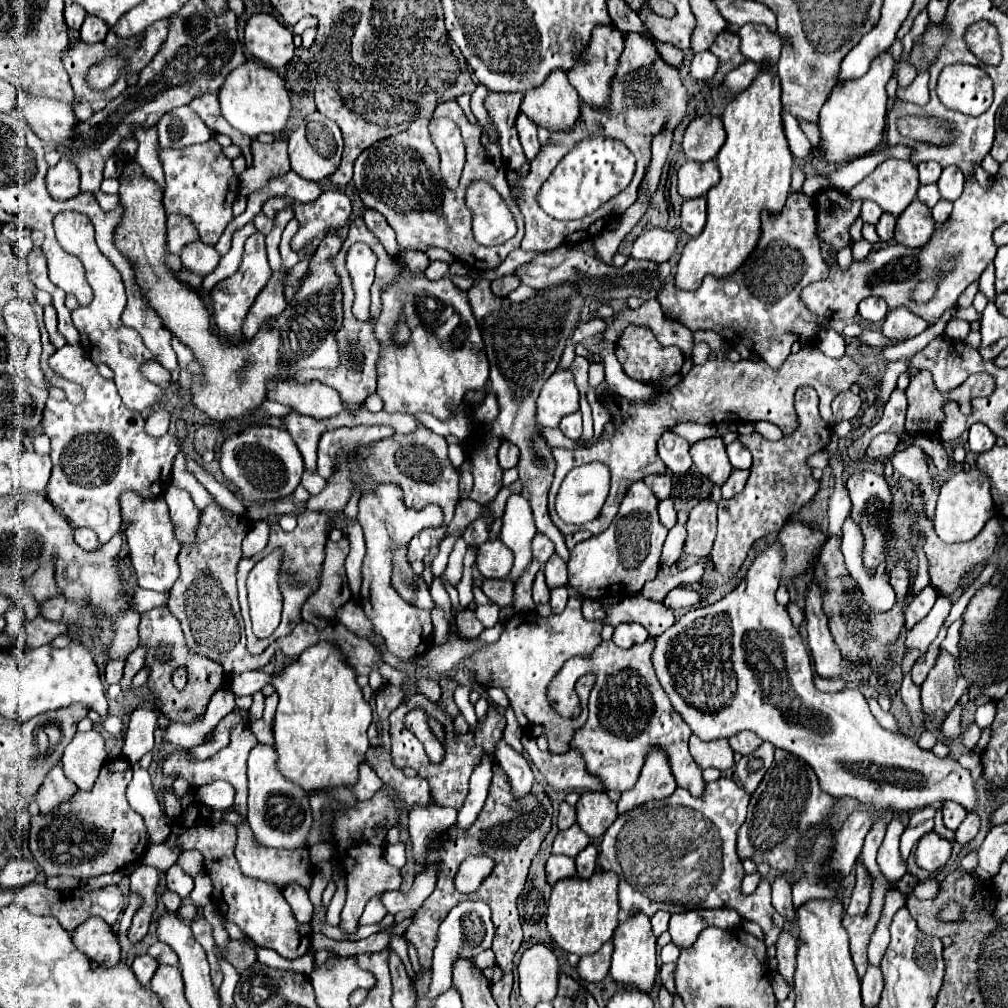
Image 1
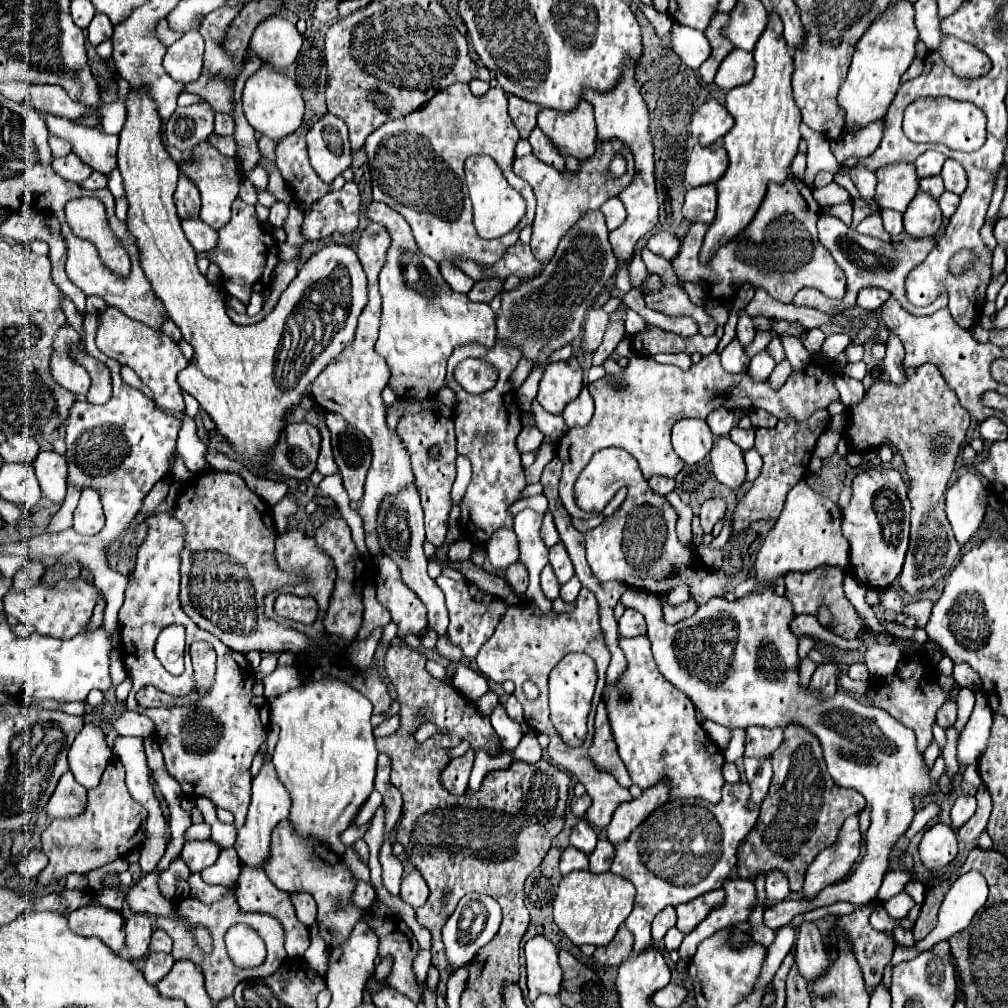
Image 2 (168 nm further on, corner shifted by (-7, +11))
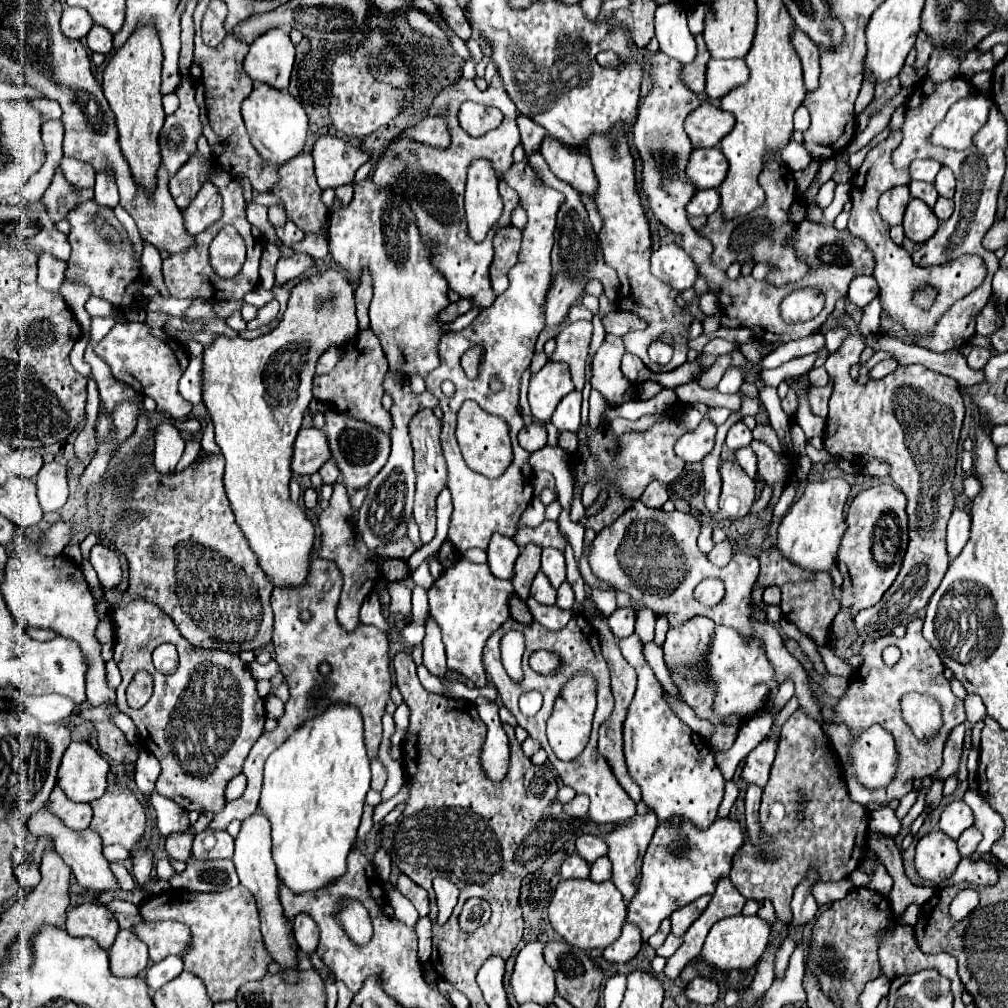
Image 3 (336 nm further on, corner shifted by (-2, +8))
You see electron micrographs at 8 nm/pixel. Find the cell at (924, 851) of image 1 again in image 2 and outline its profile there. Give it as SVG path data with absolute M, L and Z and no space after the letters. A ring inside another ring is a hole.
M936 823L926 829L920 841L920 861L926 869L946 867L958 853L958 839L950 825Z

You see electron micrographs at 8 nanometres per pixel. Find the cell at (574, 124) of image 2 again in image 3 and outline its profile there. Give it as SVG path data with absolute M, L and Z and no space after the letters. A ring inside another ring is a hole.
M547 136L543 140L541 154L547 160L551 172L559 180L571 184L579 194L587 194L587 196L595 198L597 178L595 178L589 154L585 154L583 150L577 152L577 150L561 144L553 136Z

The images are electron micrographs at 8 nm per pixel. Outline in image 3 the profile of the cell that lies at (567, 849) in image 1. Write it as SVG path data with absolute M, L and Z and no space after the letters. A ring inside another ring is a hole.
M583 834L577 838L577 854L583 856L589 864L593 864L597 858L607 854L607 844L601 836Z

